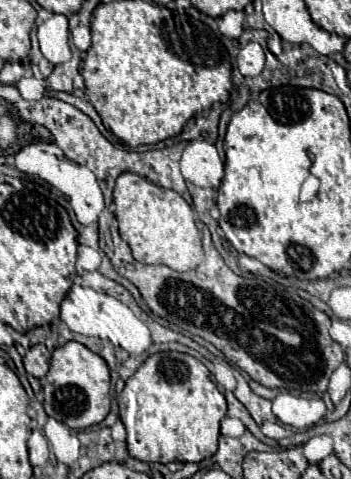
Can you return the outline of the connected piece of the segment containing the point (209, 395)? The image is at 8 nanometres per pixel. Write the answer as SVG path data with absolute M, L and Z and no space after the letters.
M179 351L155 353L145 359L145 363L127 379L125 389L117 397L119 417L127 429L127 449L129 455L145 463L171 463L171 461L203 461L215 455L219 439L219 423L227 413L225 395L211 381L209 369L191 355Z

